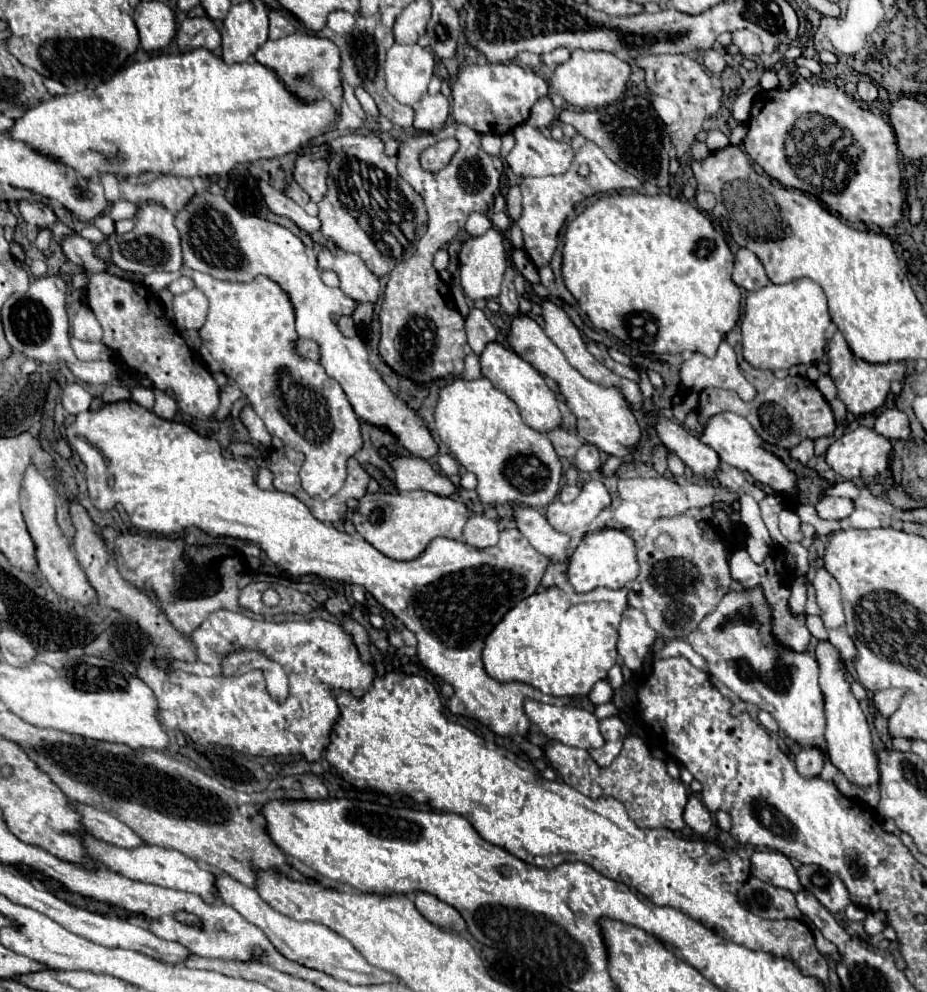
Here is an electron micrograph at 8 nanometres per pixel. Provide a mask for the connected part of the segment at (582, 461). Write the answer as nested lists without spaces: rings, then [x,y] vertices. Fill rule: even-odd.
[[[581,445],[577,455],[575,455],[575,467],[583,473],[593,473],[599,471],[603,465],[599,449],[595,445]]]

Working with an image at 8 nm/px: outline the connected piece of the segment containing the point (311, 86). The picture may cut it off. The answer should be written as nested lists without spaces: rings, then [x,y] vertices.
[[[293,33],[277,41],[267,41],[263,47],[257,49],[255,59],[271,69],[285,85],[289,93],[293,93],[303,103],[315,101],[329,101],[333,107],[333,119],[341,113],[343,103],[343,85],[341,85],[341,51],[339,47],[325,39],[307,33]]]

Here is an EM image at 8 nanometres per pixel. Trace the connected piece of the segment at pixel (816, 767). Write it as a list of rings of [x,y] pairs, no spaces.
[[[815,747],[813,749],[801,749],[801,753],[795,757],[797,771],[805,779],[817,777],[821,773],[821,769],[823,769],[823,763],[825,763],[823,751],[821,749],[815,749]]]

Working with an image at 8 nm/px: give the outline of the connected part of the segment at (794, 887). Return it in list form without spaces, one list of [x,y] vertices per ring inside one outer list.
[[[755,851],[751,855],[751,873],[765,883],[793,893],[803,889],[797,879],[797,869],[791,865],[789,857],[779,851]]]

